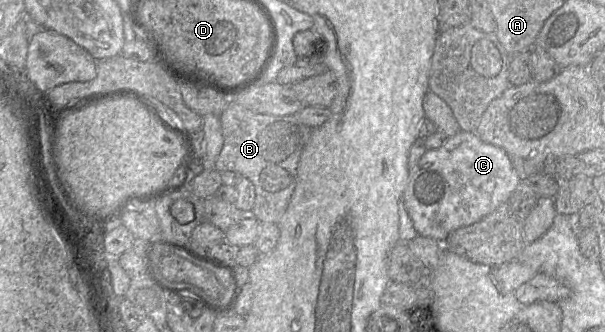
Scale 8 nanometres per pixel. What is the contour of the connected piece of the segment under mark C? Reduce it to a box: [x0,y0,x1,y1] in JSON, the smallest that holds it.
[402,130,520,243]

